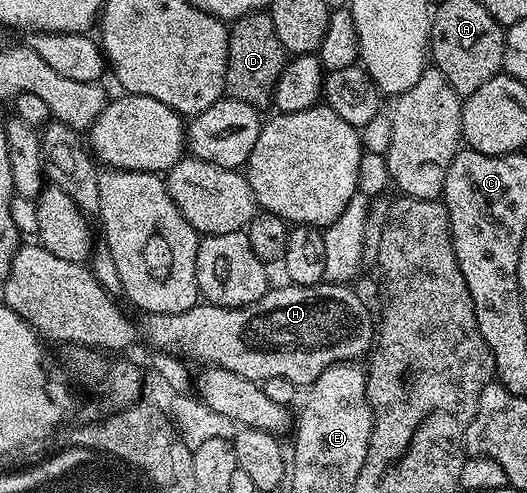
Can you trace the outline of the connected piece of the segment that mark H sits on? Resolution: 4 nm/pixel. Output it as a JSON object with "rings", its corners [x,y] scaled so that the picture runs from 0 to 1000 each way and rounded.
{"rings":[[[620,570],[600,574],[594,582],[537,580],[518,580],[503,598],[490,602],[490,611],[465,623],[416,623],[380,611],[345,635],[275,637],[273,688],[296,712],[317,712],[323,720],[359,730],[381,728],[381,738],[436,748],[436,757],[452,757],[452,765],[488,773],[543,765],[543,773],[564,781],[588,781],[636,736],[683,732],[704,714],[710,702],[710,639],[666,590],[666,580]]]}

